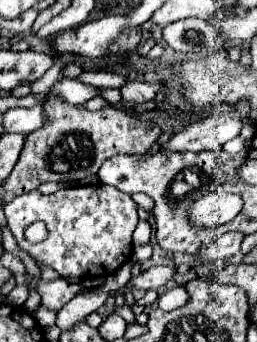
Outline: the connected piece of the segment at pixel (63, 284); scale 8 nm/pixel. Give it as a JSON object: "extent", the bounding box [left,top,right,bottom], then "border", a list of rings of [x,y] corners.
{"extent":[36,278,88,310],"border":[[[40,278],[36,286],[38,286],[38,294],[42,296],[42,304],[50,310],[60,310],[76,294],[88,290],[88,288],[80,286],[78,282],[70,282],[70,280],[64,280],[64,278],[58,278],[58,280],[52,280],[52,282],[46,282],[46,280]]]}

